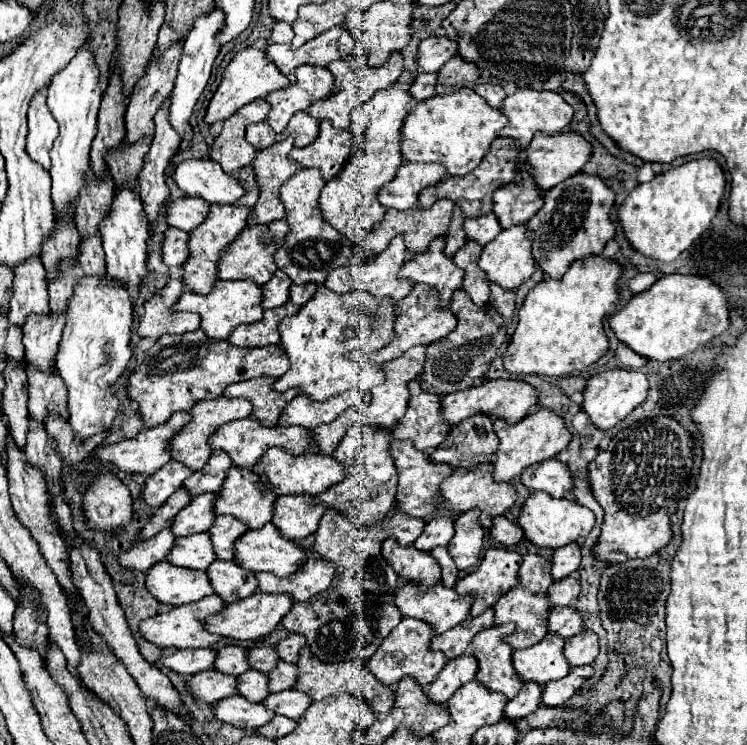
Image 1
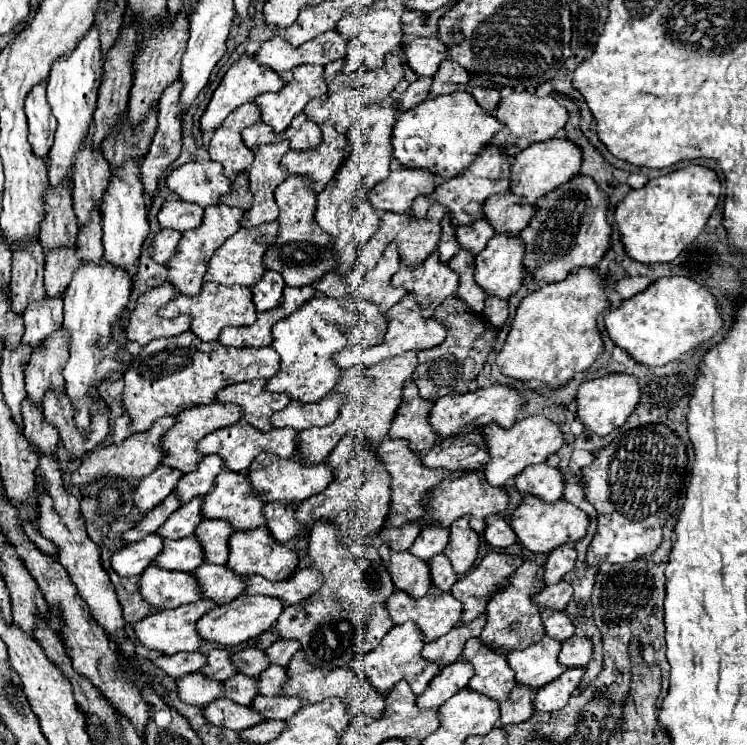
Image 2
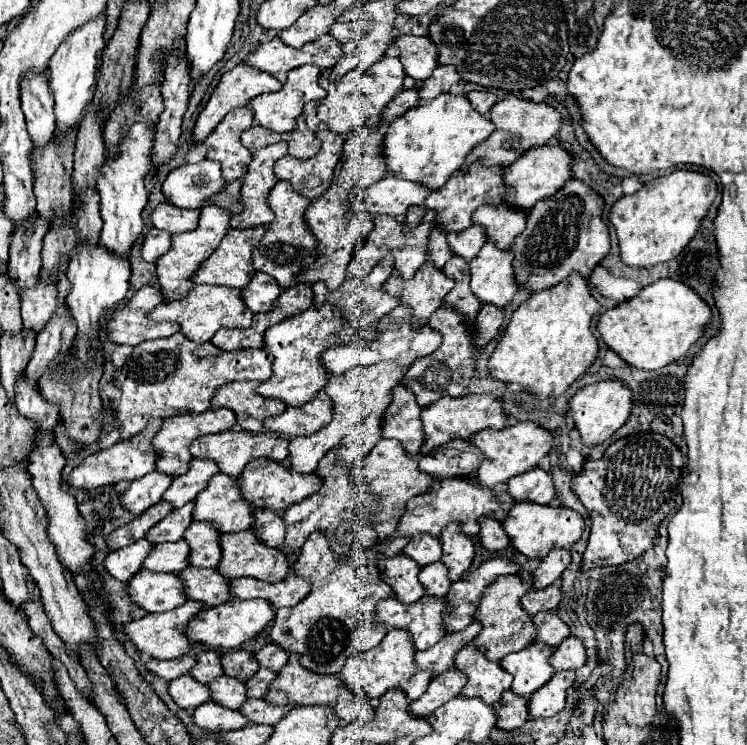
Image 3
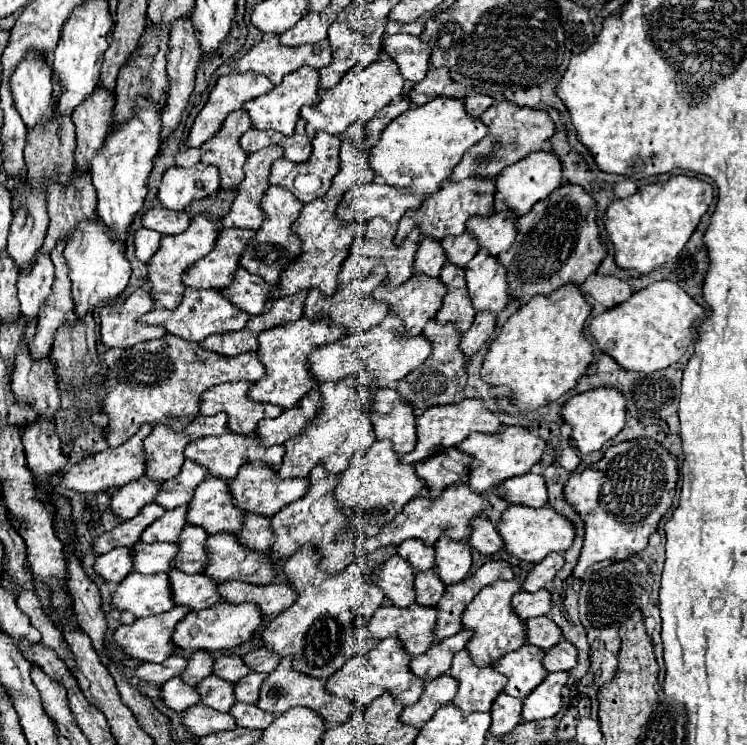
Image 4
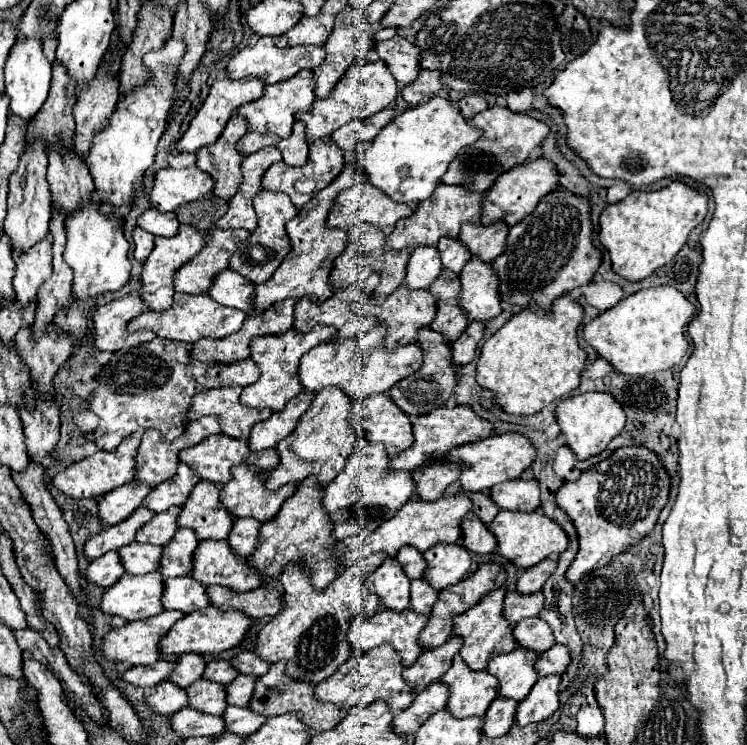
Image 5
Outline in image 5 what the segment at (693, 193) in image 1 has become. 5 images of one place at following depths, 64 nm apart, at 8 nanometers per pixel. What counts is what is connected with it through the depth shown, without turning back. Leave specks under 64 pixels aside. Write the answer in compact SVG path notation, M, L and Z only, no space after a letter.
M680 180L660 190L634 190L624 200L608 204L600 214L600 242L610 250L612 270L630 282L650 276L680 252L688 234L704 220L706 212L706 192Z

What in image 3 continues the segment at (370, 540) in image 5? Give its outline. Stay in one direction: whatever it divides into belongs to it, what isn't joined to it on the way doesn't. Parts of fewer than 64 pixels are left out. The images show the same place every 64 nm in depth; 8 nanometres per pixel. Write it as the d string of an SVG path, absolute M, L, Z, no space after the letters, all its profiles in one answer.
M448 478L448 480L440 480L436 482L436 486L422 494L416 496L408 502L408 510L406 514L400 518L398 530L394 536L414 536L418 532L428 532L432 536L440 536L442 528L450 522L460 522L462 524L462 532L466 532L468 536L476 536L480 530L480 516L484 514L492 514L500 508L500 500L496 496L494 490L490 488L480 488L480 484L476 484L476 480L460 480L460 478Z

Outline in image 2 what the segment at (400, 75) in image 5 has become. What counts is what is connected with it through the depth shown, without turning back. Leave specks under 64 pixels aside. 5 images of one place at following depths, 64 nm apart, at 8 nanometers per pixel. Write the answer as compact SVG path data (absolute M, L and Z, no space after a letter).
M414 38L404 46L408 64L418 76L434 76L440 62L448 58L448 50L444 50L438 38Z

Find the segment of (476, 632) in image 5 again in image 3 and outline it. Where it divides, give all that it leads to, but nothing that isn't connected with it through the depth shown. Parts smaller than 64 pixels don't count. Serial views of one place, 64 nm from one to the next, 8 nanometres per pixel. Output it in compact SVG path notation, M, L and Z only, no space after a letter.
M518 572L512 576L504 576L496 580L486 592L480 602L480 610L474 614L478 622L482 622L482 632L474 638L474 644L486 654L490 660L502 660L510 652L520 652L528 644L536 640L536 626L532 624L532 616L522 608L520 596L532 590L532 572Z

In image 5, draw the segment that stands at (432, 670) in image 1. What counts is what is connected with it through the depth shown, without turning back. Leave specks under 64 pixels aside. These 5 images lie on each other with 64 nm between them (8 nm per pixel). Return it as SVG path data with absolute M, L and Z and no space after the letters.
M382 644L368 654L346 660L330 678L316 686L316 698L322 702L332 702L340 708L352 708L356 704L368 706L376 700L384 700L394 712L400 712L414 702L414 694L408 688L408 682L404 682L402 672L404 666L398 652L392 648L392 644Z

